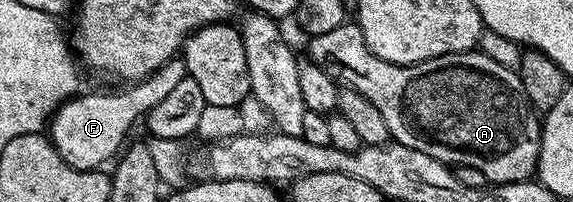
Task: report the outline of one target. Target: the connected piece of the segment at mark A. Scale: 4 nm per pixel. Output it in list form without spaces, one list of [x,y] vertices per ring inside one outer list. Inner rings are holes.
[[[355,22],[335,26],[328,34],[308,37],[307,43],[308,59],[312,63],[318,64],[344,87],[363,94],[371,106],[379,109],[396,143],[411,146],[411,150],[423,150],[423,154],[431,154],[431,158],[450,166],[479,170],[490,185],[514,184],[536,173],[542,121],[525,96],[518,73],[507,66],[499,66],[495,58],[487,58],[487,54],[474,50],[443,54],[418,64],[392,64],[371,54],[363,30]]]

